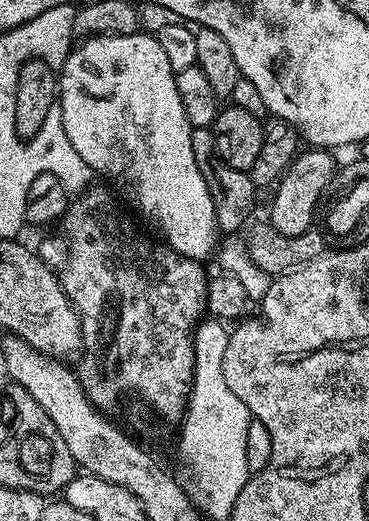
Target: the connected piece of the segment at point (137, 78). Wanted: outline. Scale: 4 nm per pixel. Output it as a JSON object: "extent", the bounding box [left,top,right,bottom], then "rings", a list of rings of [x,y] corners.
{"extent":[57,32,216,260],"rings":[[[137,32],[130,35],[104,34],[101,37],[87,37],[81,44],[75,45],[66,57],[66,62],[57,75],[57,105],[62,105],[62,117],[60,123],[68,140],[72,140],[72,148],[80,152],[80,160],[89,166],[95,175],[103,174],[106,178],[111,178],[118,186],[123,186],[128,193],[134,197],[136,205],[142,209],[142,214],[146,218],[151,218],[158,225],[158,230],[163,234],[165,245],[177,254],[182,254],[185,258],[197,258],[206,260],[206,257],[213,255],[216,250],[216,219],[214,217],[214,201],[208,192],[208,184],[204,184],[204,176],[200,176],[200,168],[196,168],[196,158],[192,156],[192,127],[188,116],[184,116],[184,106],[180,104],[180,94],[176,92],[176,80],[174,79],[174,69],[172,64],[168,64],[168,56],[164,53],[164,48],[160,48],[157,37],[153,33]]]}

